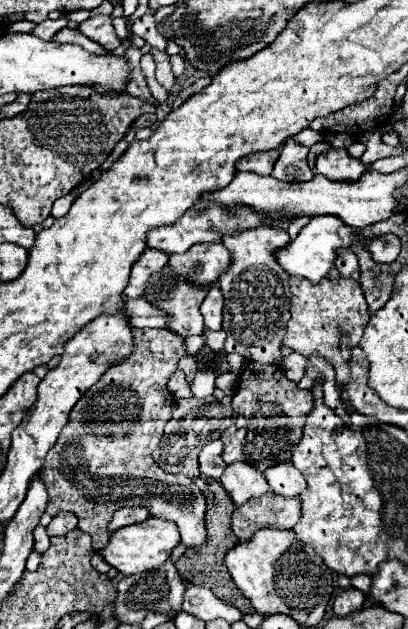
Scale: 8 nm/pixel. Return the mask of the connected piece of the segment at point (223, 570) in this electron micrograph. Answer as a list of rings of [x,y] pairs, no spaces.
[[[207,479],[207,487],[203,489],[203,495],[207,497],[207,511],[205,511],[205,527],[207,527],[207,541],[199,547],[193,547],[193,549],[187,549],[185,555],[175,563],[181,577],[191,581],[193,585],[201,585],[201,587],[207,587],[215,593],[217,599],[221,599],[223,603],[227,605],[233,605],[237,607],[241,613],[253,613],[253,605],[243,597],[243,593],[233,585],[231,581],[231,575],[227,573],[227,567],[223,565],[223,557],[227,555],[229,549],[233,549],[239,539],[233,535],[231,531],[231,513],[235,509],[235,503],[231,501],[231,497],[227,495],[227,491],[223,489],[223,485],[215,479]]]

